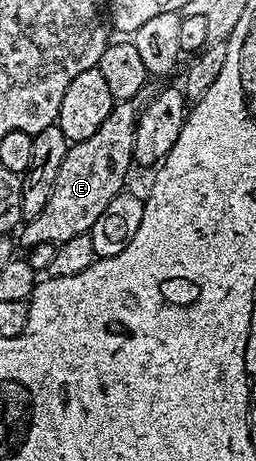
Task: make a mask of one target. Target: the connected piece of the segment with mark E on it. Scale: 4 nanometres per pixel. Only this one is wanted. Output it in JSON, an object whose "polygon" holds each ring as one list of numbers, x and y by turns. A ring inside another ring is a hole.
{"polygon":[[139,93,131,100,116,103,107,120,99,124,99,129,92,136,70,145,67,156,63,156,55,188,51,188,51,200,47,200,47,208,20,227,19,235,25,248,35,247,40,242,66,242,71,240,71,236,88,234,95,220,99,220,103,208,107,208,107,204,111,204,111,200,115,200,115,196,126,189,125,177,129,174,129,166,134,165,137,121,145,111,146,101,146,95]]}

